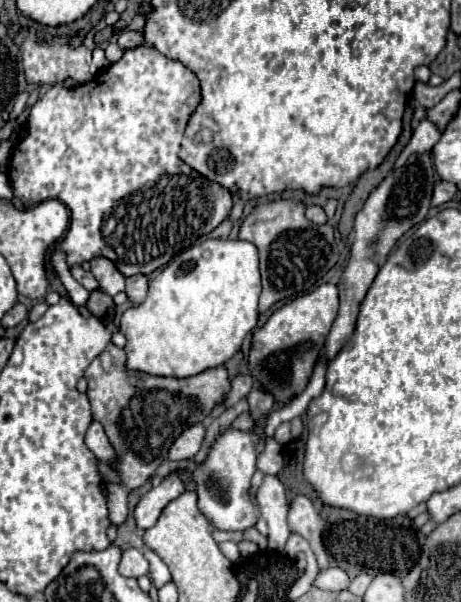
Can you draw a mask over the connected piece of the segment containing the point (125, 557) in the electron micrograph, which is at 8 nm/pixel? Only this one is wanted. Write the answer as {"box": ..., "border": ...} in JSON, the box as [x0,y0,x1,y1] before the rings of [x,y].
{"box":[118,549,148,579],"border":[[[124,549],[120,565],[118,565],[118,571],[124,577],[138,579],[138,577],[148,573],[148,561],[142,555],[142,551],[138,551],[138,549]]]}

